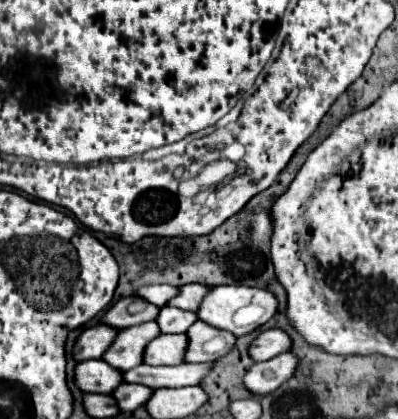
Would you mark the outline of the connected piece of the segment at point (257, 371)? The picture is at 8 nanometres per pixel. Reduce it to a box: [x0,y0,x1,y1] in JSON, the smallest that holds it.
[244,351,298,397]

